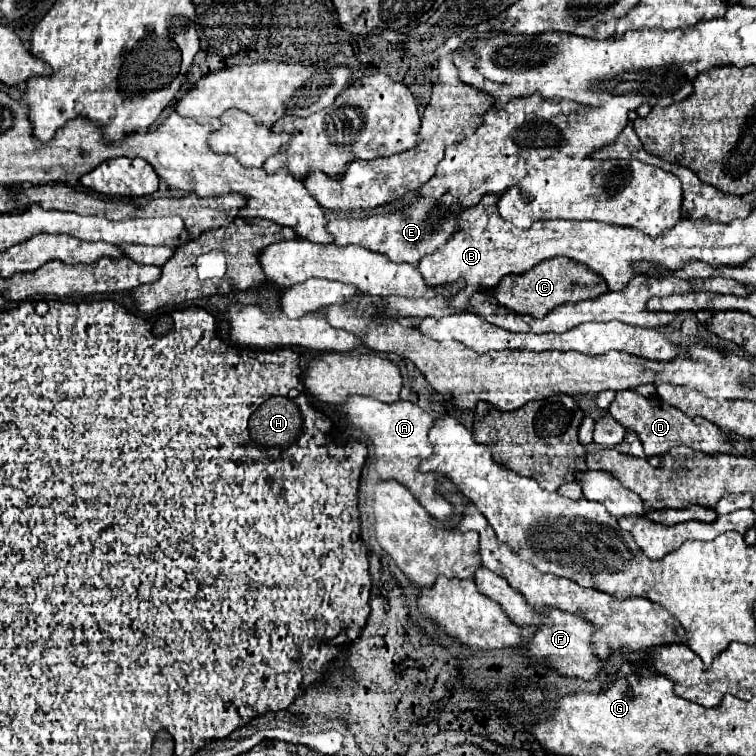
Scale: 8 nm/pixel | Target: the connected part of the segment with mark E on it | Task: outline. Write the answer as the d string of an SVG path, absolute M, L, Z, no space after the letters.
M417 195L415 203L395 211L395 213L381 213L369 217L337 217L327 223L327 231L333 235L333 245L355 243L373 253L381 253L395 263L409 263L417 265L419 259L441 249L449 237L457 231L461 205L459 199L443 197L443 199L427 199Z

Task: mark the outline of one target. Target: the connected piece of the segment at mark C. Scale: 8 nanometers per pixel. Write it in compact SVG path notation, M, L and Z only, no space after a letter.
M553 257L553 259L545 259L545 261L537 263L537 267L533 267L527 273L505 275L499 281L499 285L495 285L493 289L489 289L485 293L493 295L493 299L497 299L497 303L501 303L501 307L505 307L509 311L517 311L517 313L539 319L563 303L591 299L605 291L607 291L605 281L601 281L601 277L597 277L589 267L585 267L577 261L565 259L565 257Z

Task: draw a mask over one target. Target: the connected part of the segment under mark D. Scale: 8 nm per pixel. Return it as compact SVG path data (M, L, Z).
M619 391L613 405L609 407L609 415L613 409L613 419L617 419L623 427L633 429L645 449L645 455L663 455L665 451L669 451L671 447L679 447L679 445L687 445L691 449L703 451L703 453L729 453L733 449L731 439L727 437L725 431L721 431L717 425L709 423L707 419L699 419L699 417L687 417L683 415L679 409L671 407L669 403L665 403L659 397L639 397L635 391Z

